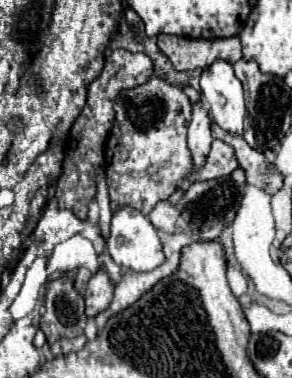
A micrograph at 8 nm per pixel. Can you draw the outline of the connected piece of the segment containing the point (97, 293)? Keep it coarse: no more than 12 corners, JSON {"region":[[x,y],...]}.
{"region":[[104,267],[86,289],[88,317],[104,311],[114,295],[114,283]]}

